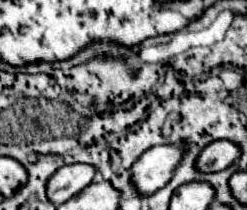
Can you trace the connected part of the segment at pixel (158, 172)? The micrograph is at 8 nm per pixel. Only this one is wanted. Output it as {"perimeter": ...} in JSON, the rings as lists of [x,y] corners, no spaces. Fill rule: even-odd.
{"perimeter":[[[153,146],[147,150],[131,168],[133,182],[141,194],[153,194],[163,188],[171,178],[175,168],[179,166],[183,154],[187,154],[187,146]]]}

